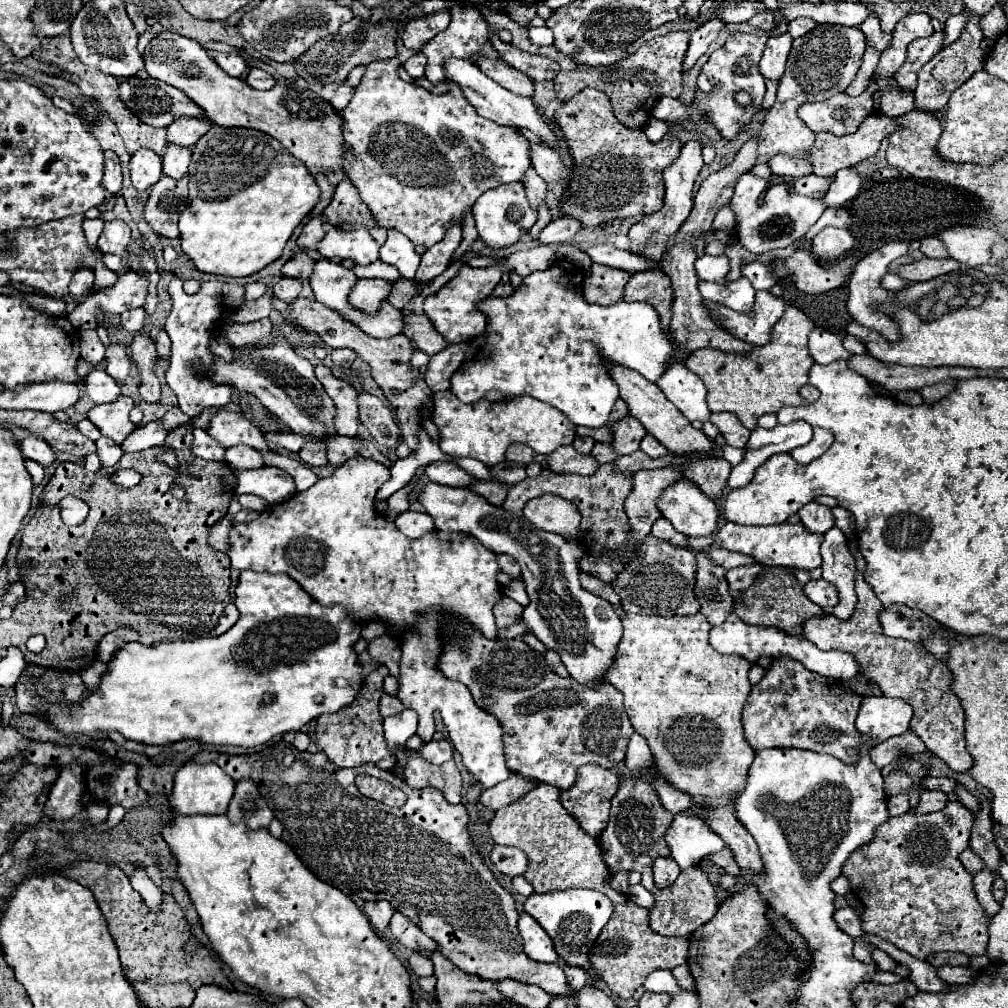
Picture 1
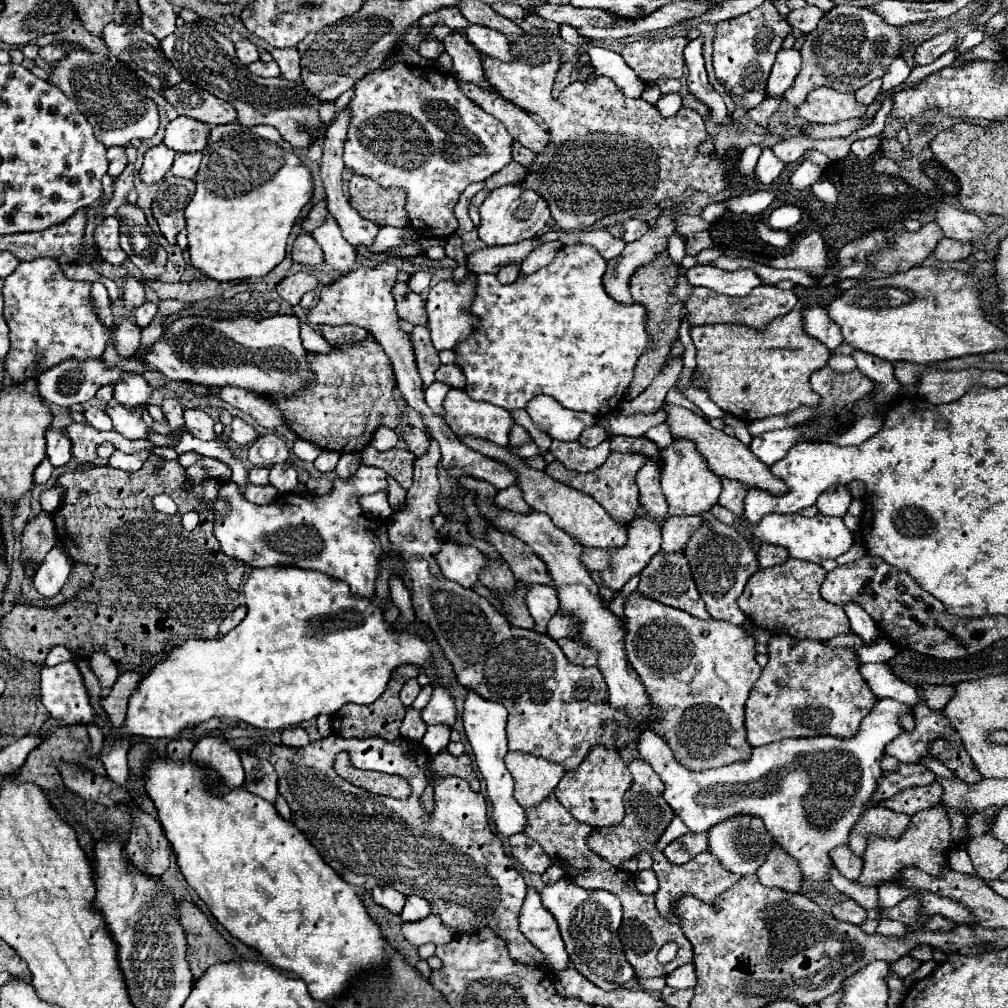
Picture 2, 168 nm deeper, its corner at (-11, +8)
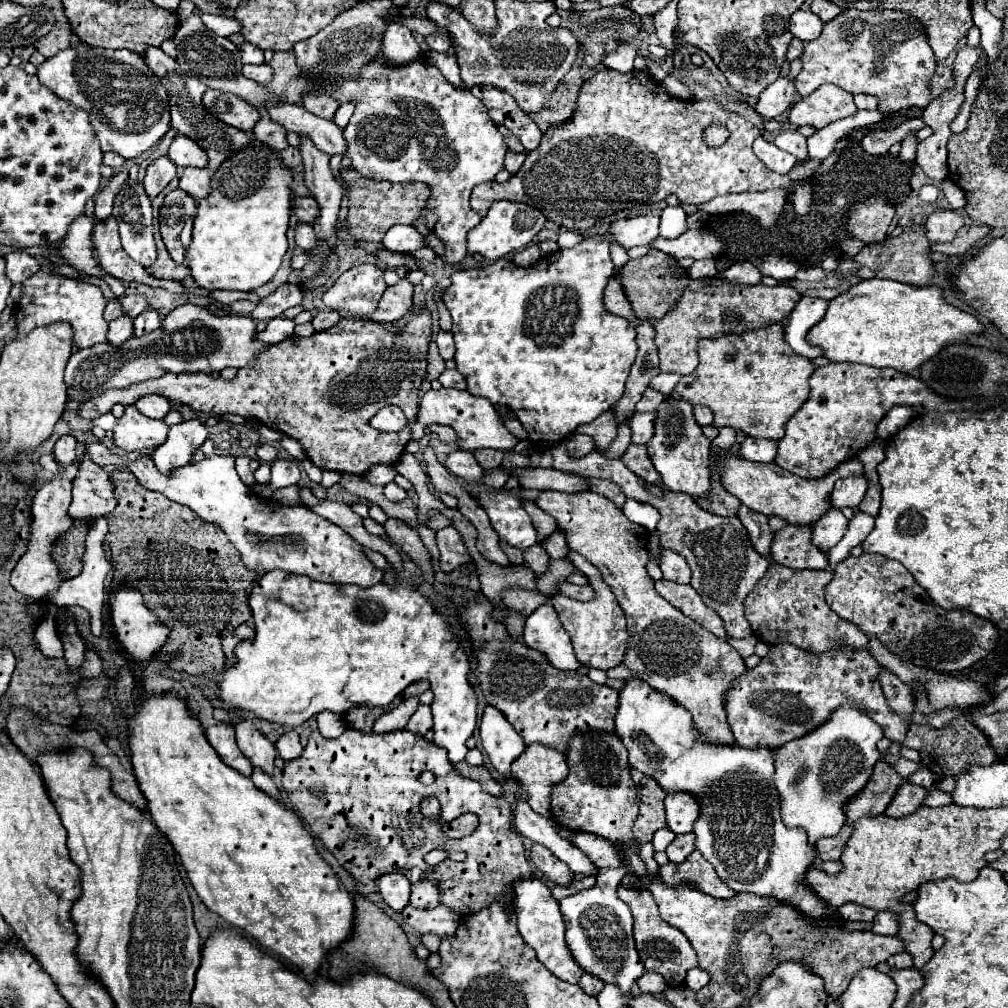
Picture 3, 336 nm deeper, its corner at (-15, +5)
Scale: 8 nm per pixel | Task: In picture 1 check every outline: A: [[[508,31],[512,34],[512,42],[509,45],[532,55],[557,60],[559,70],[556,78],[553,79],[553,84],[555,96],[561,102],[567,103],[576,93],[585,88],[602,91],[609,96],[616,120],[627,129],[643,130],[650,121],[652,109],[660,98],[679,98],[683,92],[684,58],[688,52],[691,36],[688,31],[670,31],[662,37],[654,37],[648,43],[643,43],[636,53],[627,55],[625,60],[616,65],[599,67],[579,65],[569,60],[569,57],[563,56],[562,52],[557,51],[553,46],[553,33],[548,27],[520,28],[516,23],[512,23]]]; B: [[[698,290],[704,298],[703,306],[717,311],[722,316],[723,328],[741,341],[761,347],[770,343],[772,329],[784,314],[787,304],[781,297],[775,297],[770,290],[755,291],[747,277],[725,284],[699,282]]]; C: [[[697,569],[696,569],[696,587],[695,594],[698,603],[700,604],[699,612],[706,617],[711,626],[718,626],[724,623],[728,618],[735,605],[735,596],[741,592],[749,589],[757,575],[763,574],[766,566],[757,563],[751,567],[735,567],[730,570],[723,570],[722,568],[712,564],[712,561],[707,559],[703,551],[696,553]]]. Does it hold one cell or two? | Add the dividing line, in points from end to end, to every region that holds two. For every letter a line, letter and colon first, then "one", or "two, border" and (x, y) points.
A: two, border (528, 28), (527, 38), (532, 43), (552, 46)
B: two, border (756, 292), (755, 301), (747, 312), (738, 312), (716, 302), (704, 301)
C: two, border (726, 570), (724, 580), (734, 596)

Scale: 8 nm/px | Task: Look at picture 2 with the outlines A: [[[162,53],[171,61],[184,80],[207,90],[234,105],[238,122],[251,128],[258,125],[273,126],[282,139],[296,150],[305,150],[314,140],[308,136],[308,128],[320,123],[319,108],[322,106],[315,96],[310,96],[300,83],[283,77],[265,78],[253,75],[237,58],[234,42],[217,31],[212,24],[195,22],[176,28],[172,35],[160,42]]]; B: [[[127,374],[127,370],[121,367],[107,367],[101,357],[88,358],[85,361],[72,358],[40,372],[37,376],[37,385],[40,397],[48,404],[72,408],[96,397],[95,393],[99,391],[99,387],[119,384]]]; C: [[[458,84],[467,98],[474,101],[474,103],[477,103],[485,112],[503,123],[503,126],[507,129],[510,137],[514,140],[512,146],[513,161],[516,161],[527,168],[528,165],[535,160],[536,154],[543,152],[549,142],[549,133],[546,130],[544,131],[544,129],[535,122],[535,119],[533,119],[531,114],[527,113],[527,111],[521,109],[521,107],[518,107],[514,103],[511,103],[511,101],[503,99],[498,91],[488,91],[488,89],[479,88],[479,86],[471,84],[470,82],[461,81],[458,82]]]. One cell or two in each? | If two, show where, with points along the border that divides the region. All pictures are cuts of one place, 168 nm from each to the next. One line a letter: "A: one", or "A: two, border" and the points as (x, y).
A: one
B: one
C: two, border (514, 141), (520, 142), (527, 149), (536, 153)

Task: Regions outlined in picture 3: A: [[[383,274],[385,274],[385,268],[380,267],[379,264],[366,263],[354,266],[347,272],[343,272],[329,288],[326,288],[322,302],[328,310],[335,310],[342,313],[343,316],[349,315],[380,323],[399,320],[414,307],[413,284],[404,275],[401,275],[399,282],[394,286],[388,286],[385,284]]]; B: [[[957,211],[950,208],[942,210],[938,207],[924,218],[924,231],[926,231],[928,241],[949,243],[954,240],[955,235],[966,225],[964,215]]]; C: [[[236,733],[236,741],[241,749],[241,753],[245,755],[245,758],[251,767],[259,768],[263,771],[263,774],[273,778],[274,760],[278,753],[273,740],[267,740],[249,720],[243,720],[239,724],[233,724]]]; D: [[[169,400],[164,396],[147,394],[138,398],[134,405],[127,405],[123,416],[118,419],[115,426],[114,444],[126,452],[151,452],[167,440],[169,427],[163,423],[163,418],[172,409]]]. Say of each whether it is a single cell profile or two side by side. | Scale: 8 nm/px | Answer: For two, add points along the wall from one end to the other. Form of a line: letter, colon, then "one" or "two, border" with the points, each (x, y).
A: two, border (388, 286), (382, 293), (377, 306), (368, 316), (369, 318)
B: one
C: one
D: two, border (134, 405), (143, 414), (151, 418), (162, 419)

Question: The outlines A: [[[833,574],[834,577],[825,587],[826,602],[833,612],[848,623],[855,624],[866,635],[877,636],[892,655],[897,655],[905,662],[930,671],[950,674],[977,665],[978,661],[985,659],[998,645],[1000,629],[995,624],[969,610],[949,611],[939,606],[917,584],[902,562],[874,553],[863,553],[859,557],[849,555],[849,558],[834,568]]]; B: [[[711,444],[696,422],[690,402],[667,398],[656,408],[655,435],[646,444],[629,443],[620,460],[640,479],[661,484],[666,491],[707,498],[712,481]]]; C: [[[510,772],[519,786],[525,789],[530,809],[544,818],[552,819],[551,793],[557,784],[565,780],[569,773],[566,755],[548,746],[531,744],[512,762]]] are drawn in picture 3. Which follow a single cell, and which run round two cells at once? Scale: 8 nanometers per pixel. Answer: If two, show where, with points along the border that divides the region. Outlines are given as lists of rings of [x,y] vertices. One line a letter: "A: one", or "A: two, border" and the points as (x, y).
A: one
B: two, border (646, 444), (648, 457), (655, 471), (660, 476), (661, 483)
C: one

